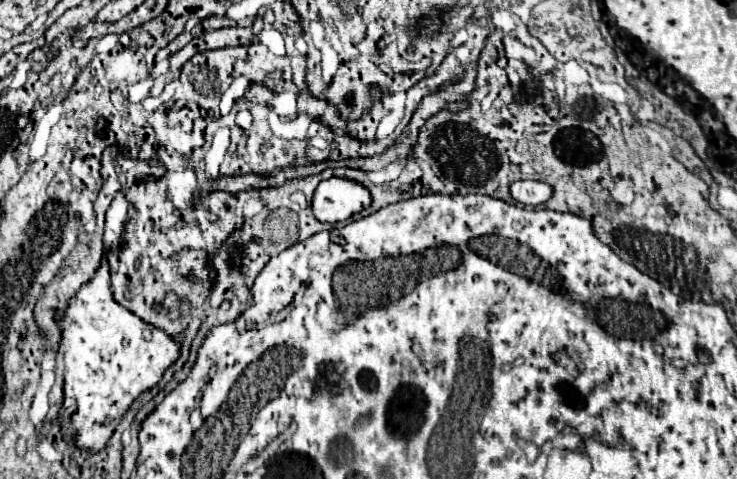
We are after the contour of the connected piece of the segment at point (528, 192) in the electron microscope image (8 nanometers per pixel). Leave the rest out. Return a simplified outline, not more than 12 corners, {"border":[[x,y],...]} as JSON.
{"border":[[516,180],[510,196],[520,204],[544,204],[552,188],[538,180]]}

